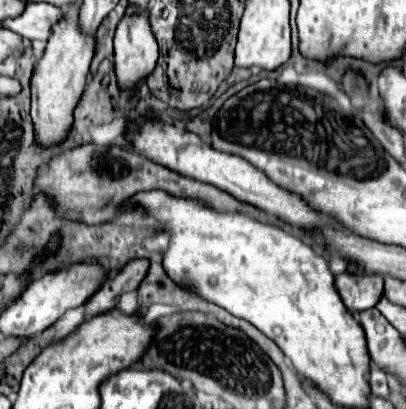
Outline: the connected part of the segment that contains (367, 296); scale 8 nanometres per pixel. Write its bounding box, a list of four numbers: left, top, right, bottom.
[336,275,384,315]

